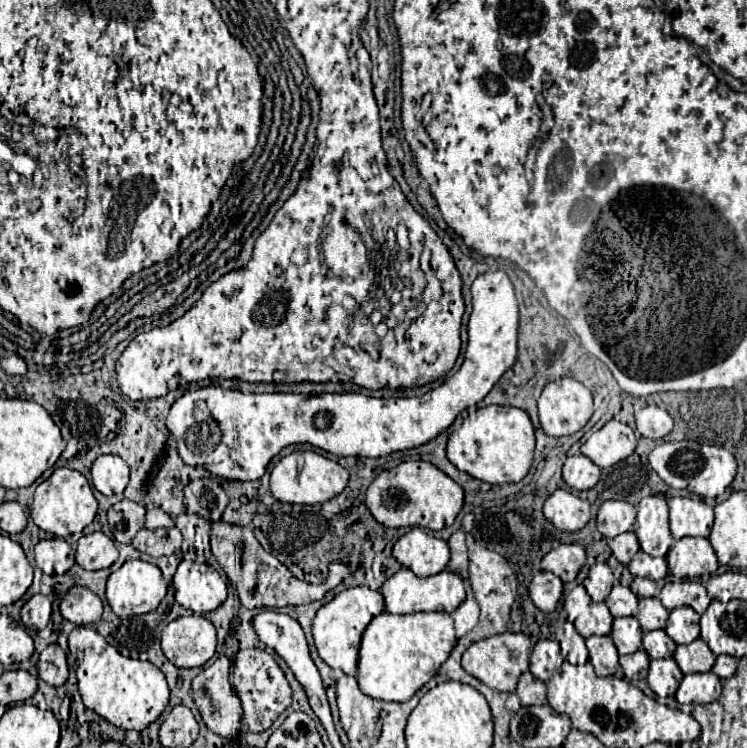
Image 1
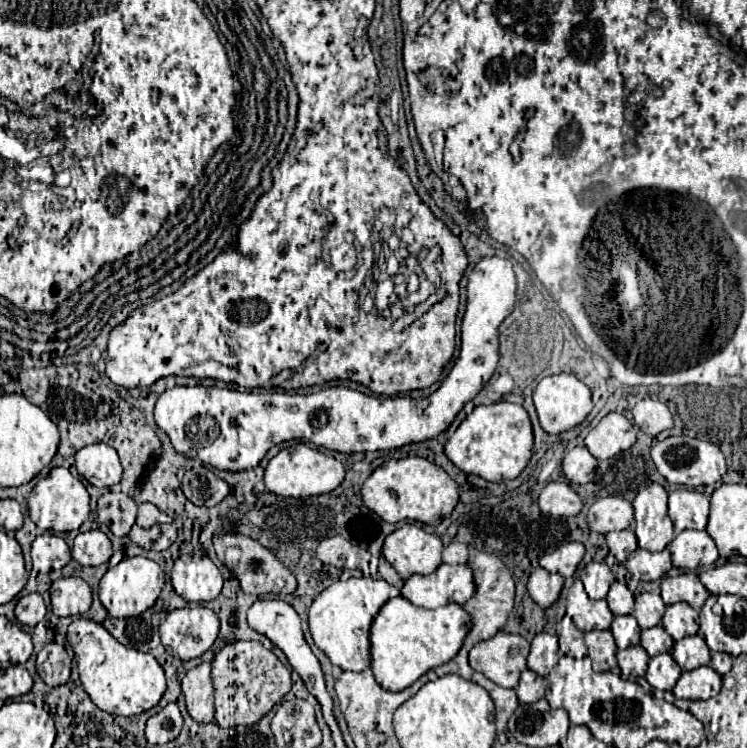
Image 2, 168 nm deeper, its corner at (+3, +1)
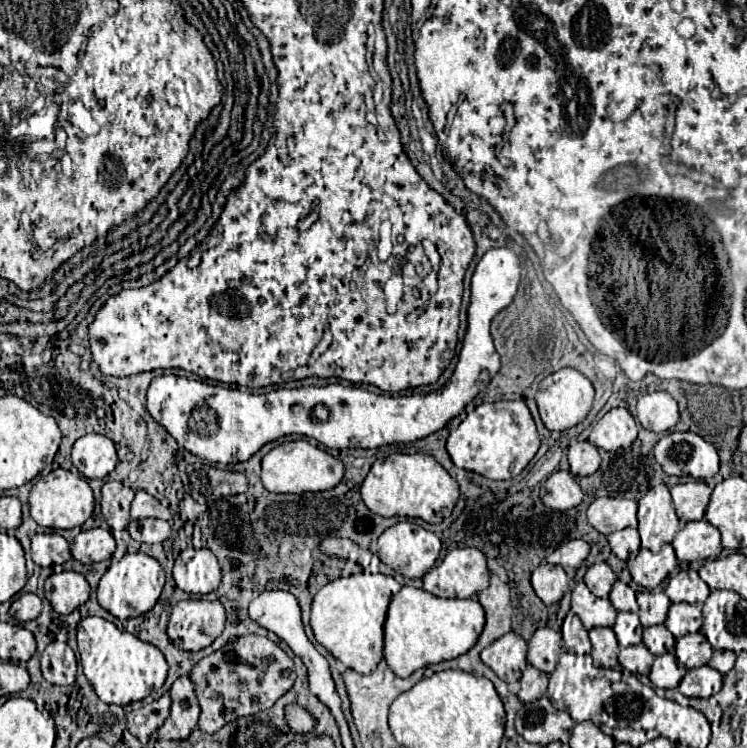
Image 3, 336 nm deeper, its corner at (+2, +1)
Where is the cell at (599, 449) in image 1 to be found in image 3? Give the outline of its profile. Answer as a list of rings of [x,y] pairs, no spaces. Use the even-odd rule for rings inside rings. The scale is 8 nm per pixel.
[[[613,408],[591,428],[589,442],[605,452],[629,448],[637,438],[637,424],[627,408]]]

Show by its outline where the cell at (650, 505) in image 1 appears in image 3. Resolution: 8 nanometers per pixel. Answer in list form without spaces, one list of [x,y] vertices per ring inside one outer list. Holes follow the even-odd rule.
[[[665,484],[653,486],[639,500],[639,536],[641,546],[657,552],[663,544],[669,544],[679,530],[679,520],[673,508],[669,488]]]

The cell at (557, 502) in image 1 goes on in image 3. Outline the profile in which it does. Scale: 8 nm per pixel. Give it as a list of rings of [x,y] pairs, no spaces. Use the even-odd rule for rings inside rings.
[[[559,470],[559,472],[551,474],[543,482],[539,496],[547,508],[559,510],[559,512],[575,508],[583,500],[583,492],[581,492],[579,484],[575,482],[573,474],[567,470]]]

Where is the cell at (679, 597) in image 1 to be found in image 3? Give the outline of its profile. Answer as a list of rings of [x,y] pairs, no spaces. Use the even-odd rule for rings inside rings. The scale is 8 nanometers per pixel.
[[[687,570],[687,572],[679,572],[675,574],[667,588],[665,594],[669,596],[671,602],[687,602],[687,604],[703,604],[705,598],[709,598],[711,590],[709,586],[699,578],[699,574],[695,570]]]

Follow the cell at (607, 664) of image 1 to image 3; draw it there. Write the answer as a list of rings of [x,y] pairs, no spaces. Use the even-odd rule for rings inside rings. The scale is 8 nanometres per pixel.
[[[593,628],[589,632],[593,650],[593,664],[601,668],[615,668],[617,666],[617,654],[619,654],[619,644],[615,638],[615,632],[611,628]]]

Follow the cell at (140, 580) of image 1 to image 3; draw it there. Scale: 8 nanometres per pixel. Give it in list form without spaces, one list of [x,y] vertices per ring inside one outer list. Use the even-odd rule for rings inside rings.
[[[141,552],[125,554],[119,562],[111,564],[109,570],[103,574],[97,588],[97,600],[101,608],[111,612],[115,618],[127,620],[127,618],[147,614],[155,606],[163,586],[165,586],[165,572],[155,558]]]

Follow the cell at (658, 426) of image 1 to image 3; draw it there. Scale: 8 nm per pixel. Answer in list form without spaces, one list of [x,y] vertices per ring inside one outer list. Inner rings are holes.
[[[653,392],[639,396],[637,418],[645,430],[667,432],[679,422],[677,402],[667,392]]]

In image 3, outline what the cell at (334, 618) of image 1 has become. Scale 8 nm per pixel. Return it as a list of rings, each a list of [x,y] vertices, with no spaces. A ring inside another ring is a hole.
[[[371,572],[329,582],[315,594],[311,606],[311,628],[315,640],[347,668],[359,674],[369,674],[383,658],[383,622],[391,596],[399,590],[401,584],[391,576]]]

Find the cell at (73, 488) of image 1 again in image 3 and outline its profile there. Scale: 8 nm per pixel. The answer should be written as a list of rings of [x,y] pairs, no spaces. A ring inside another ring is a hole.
[[[57,468],[51,470],[47,476],[41,476],[29,494],[29,506],[31,506],[31,518],[45,528],[53,528],[53,530],[65,530],[65,528],[77,528],[81,526],[95,508],[95,500],[93,500],[93,492],[87,484],[85,478],[75,476],[69,470]]]

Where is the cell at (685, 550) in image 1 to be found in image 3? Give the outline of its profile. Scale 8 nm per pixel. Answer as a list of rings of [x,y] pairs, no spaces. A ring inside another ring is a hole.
[[[687,522],[671,542],[679,562],[697,562],[717,558],[721,554],[719,532],[707,522]]]

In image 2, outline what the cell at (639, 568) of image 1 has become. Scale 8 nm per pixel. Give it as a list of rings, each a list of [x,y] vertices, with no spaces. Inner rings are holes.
[[[638,548],[626,560],[626,568],[632,576],[638,576],[640,580],[658,580],[672,570],[670,550],[664,548],[662,552],[648,552]]]

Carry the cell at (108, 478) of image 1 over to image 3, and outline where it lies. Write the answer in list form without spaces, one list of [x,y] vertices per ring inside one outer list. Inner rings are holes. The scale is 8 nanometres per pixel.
[[[85,434],[73,444],[73,466],[89,480],[103,480],[117,466],[117,450],[103,434]]]

